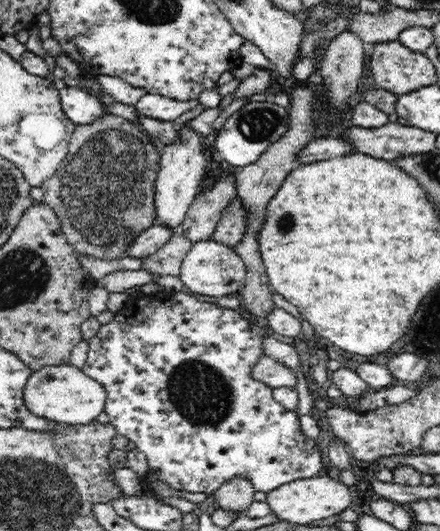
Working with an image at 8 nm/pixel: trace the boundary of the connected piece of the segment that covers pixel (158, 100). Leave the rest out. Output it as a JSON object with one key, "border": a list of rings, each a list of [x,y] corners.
{"border":[[[146,92],[136,103],[137,111],[146,117],[165,122],[172,122],[182,113],[196,107],[197,99],[190,101],[176,101],[163,95],[152,95]]]}

